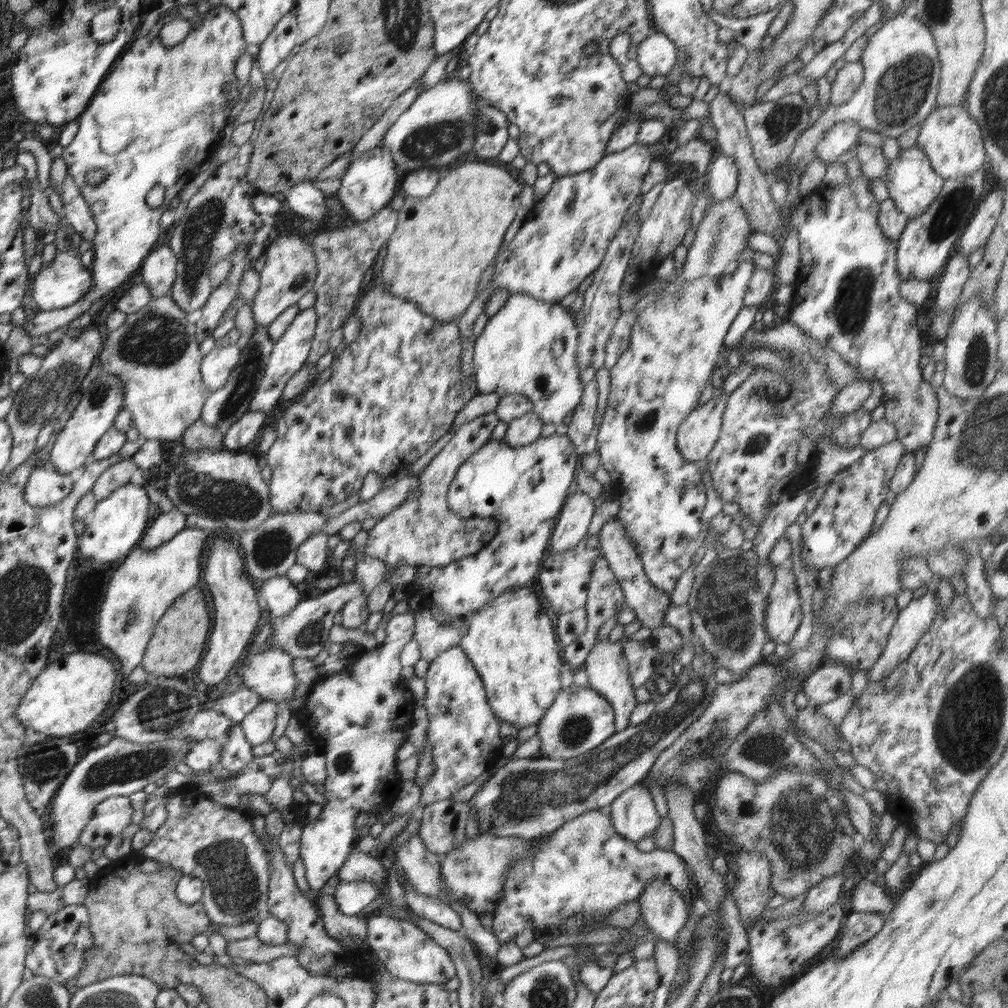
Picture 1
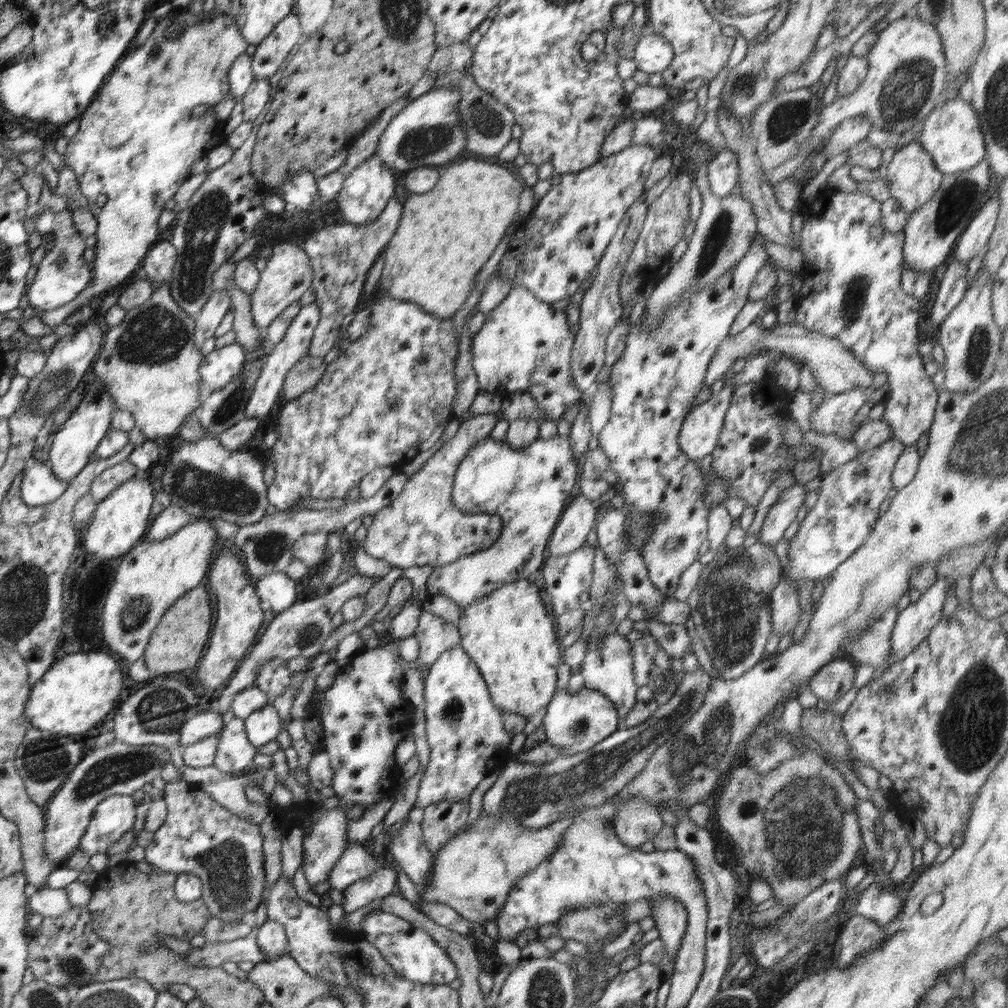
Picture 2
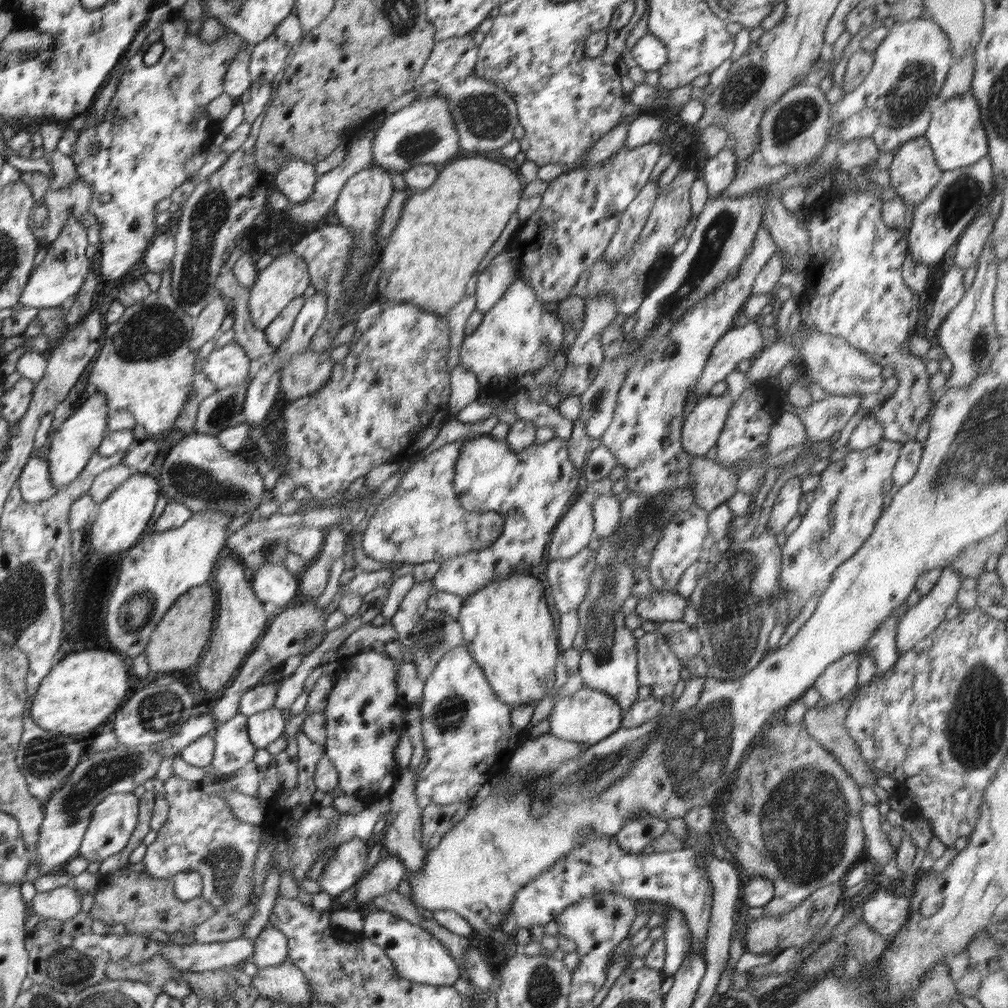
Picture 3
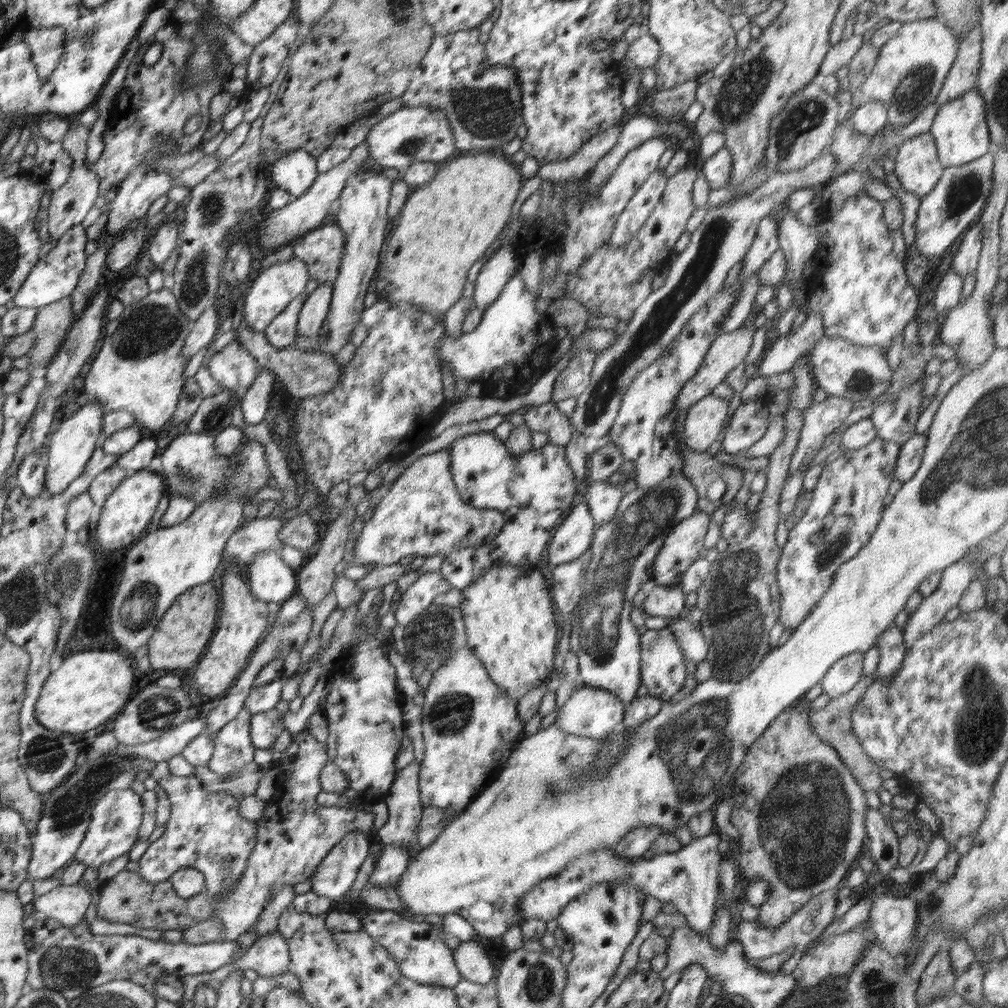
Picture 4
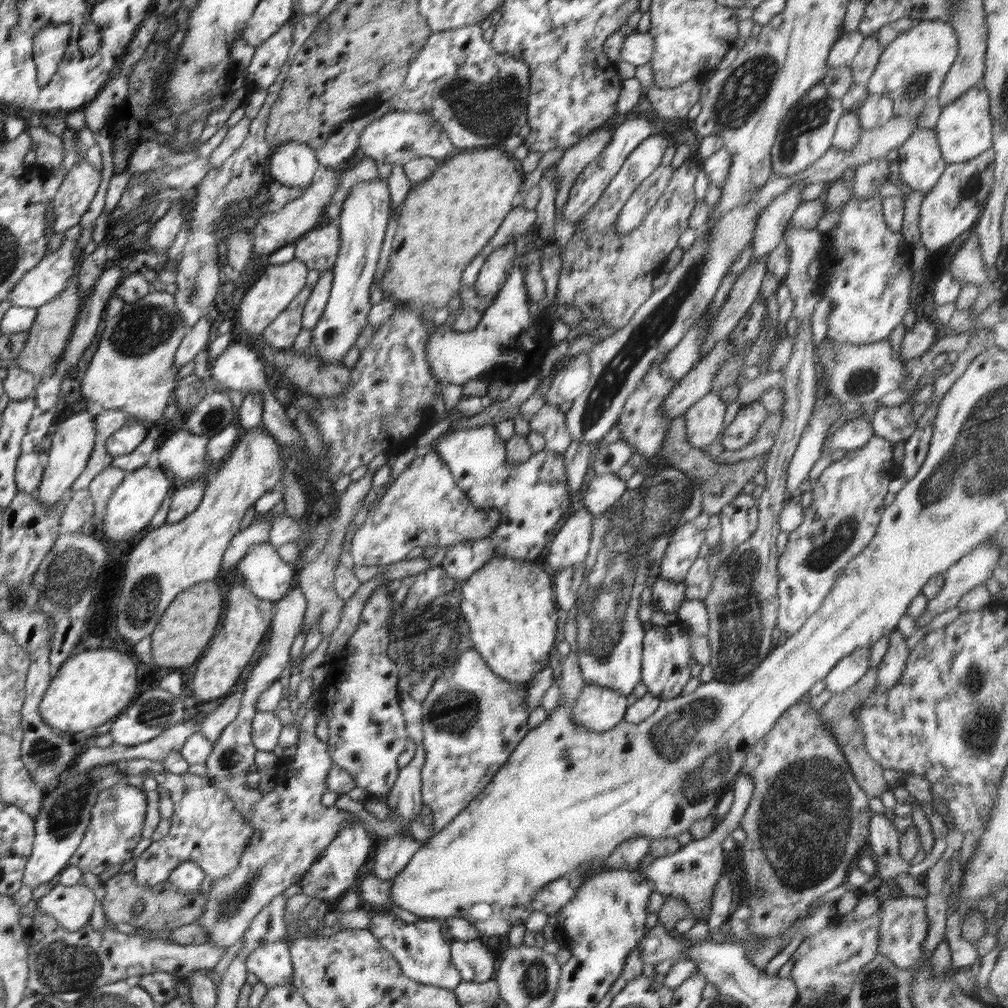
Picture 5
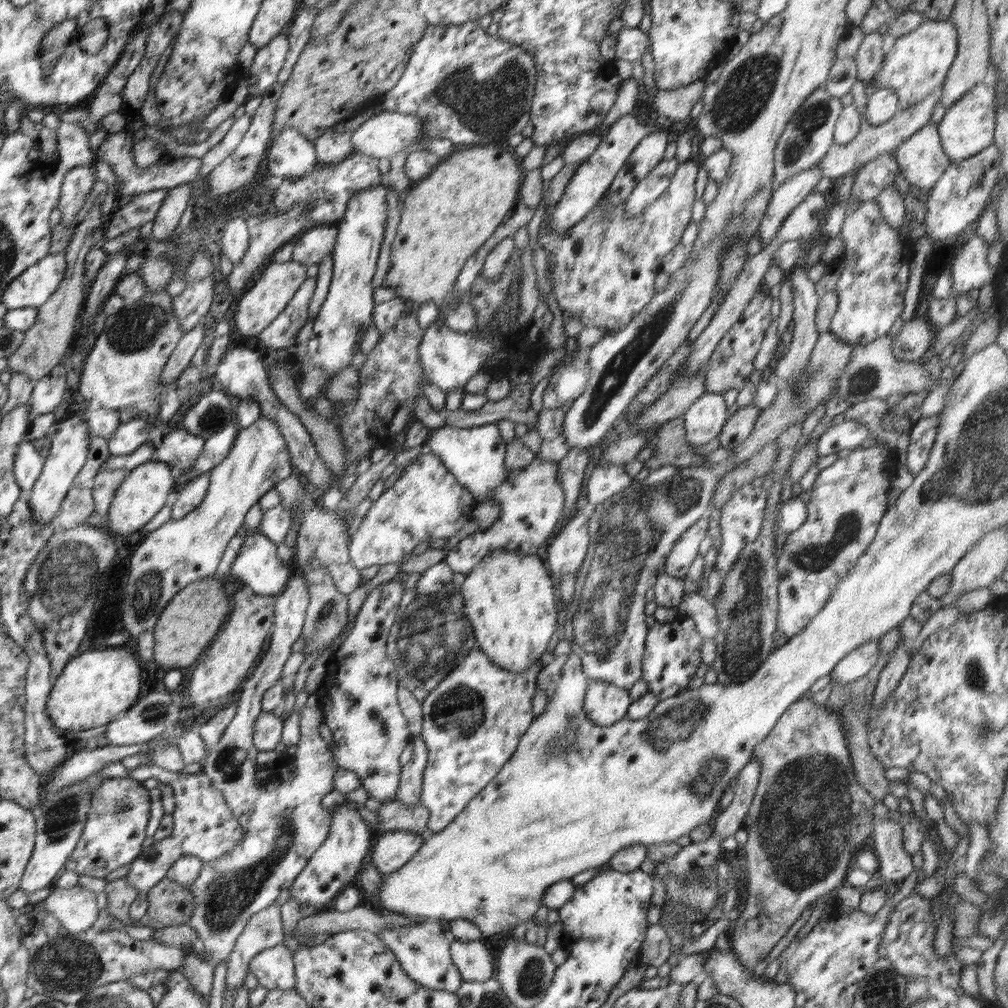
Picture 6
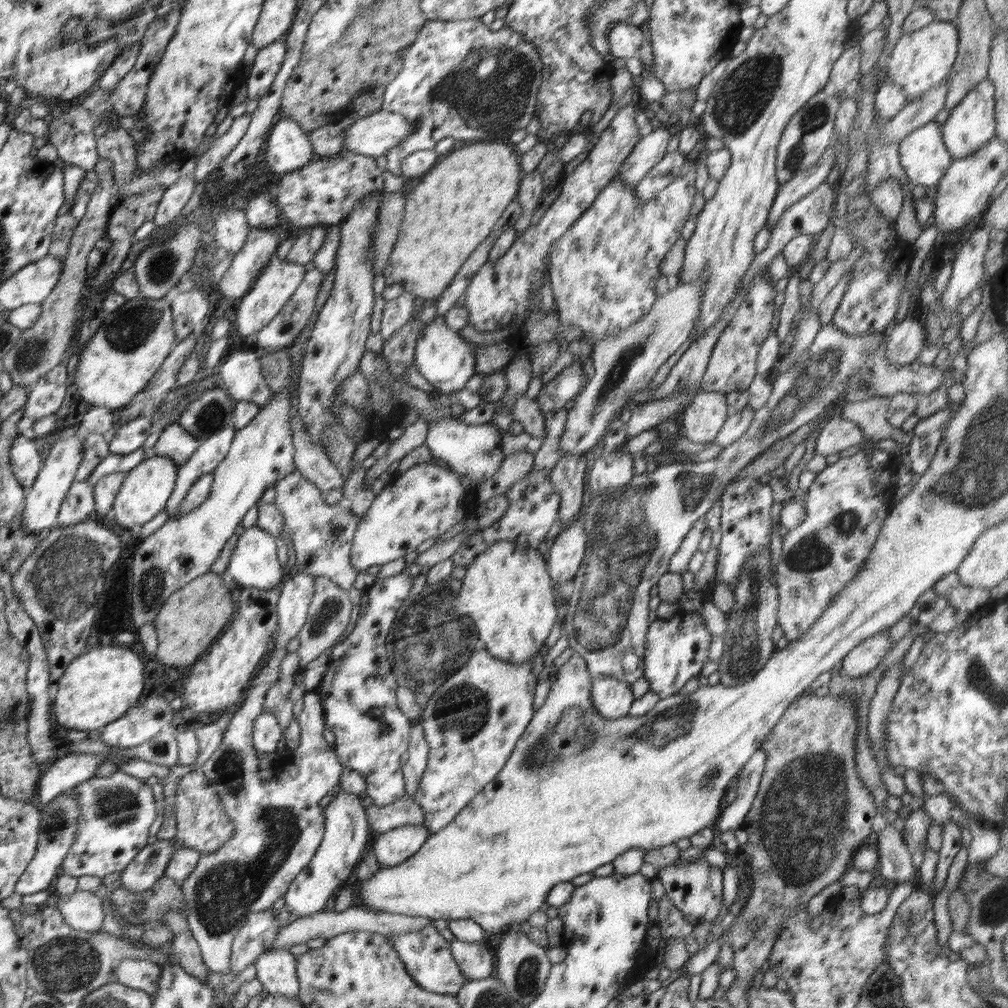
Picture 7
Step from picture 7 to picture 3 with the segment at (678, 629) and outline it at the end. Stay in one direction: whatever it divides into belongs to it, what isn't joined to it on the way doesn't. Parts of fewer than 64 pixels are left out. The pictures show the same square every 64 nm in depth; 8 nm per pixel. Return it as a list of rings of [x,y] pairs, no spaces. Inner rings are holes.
[[[654,631],[648,632],[636,641],[636,650],[638,653],[638,682],[641,686],[650,686],[651,696],[657,699],[666,698],[672,694],[674,686],[682,672],[680,659],[670,650],[665,638]]]

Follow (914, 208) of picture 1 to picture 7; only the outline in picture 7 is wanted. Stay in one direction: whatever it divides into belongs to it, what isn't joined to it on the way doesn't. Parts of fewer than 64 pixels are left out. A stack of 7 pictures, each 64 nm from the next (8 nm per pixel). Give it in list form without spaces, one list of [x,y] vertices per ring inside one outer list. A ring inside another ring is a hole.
[[[932,120],[901,140],[899,163],[912,186],[936,188],[952,164],[952,155],[946,150],[941,133],[942,126]]]

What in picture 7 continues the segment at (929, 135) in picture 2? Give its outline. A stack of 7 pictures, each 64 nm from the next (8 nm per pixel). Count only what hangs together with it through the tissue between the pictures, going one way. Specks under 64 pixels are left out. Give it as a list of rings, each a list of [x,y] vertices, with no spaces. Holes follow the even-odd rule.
[[[985,79],[975,88],[972,88],[958,106],[950,112],[948,120],[942,125],[942,140],[946,150],[953,159],[964,158],[976,152],[978,148],[984,146],[996,133],[995,120],[995,87],[994,84]]]

